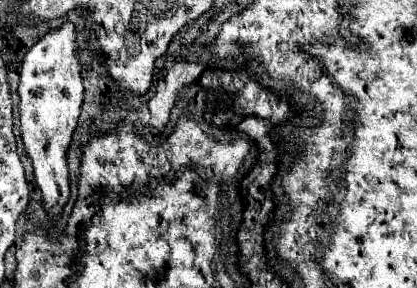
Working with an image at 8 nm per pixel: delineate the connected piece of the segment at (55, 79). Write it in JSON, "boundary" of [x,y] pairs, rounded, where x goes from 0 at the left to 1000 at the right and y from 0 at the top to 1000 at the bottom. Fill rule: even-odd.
{"boundary":[[[158,73],[139,101],[115,108],[58,191],[48,233],[48,420],[62,538],[77,552],[82,615],[101,663],[106,726],[139,753],[168,684],[158,524],[173,490],[197,365],[197,226],[187,212],[187,101]]]}

